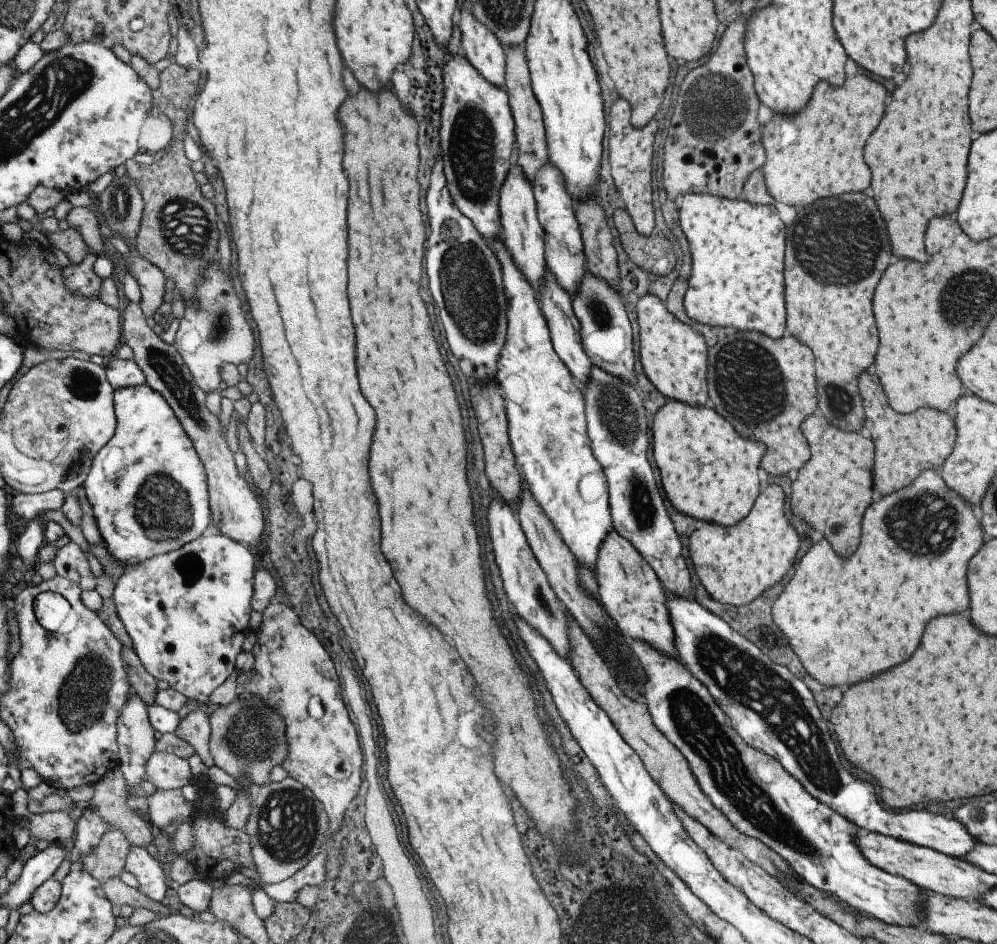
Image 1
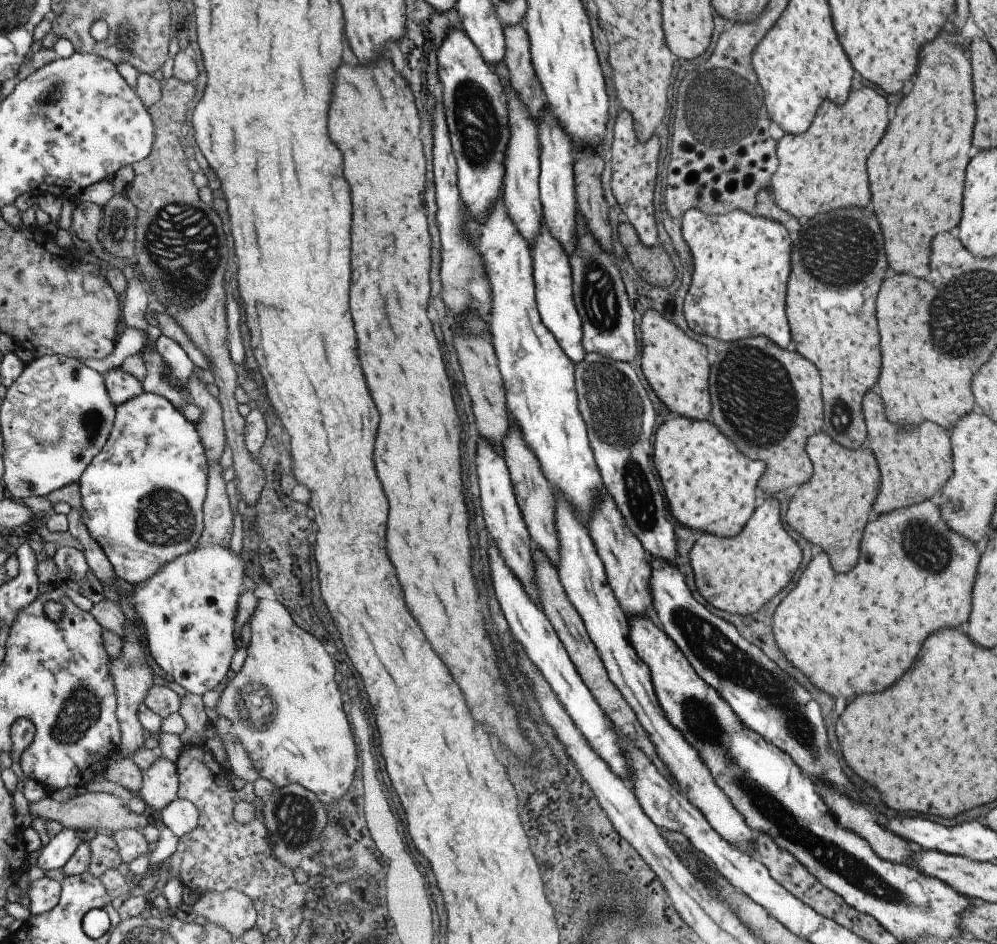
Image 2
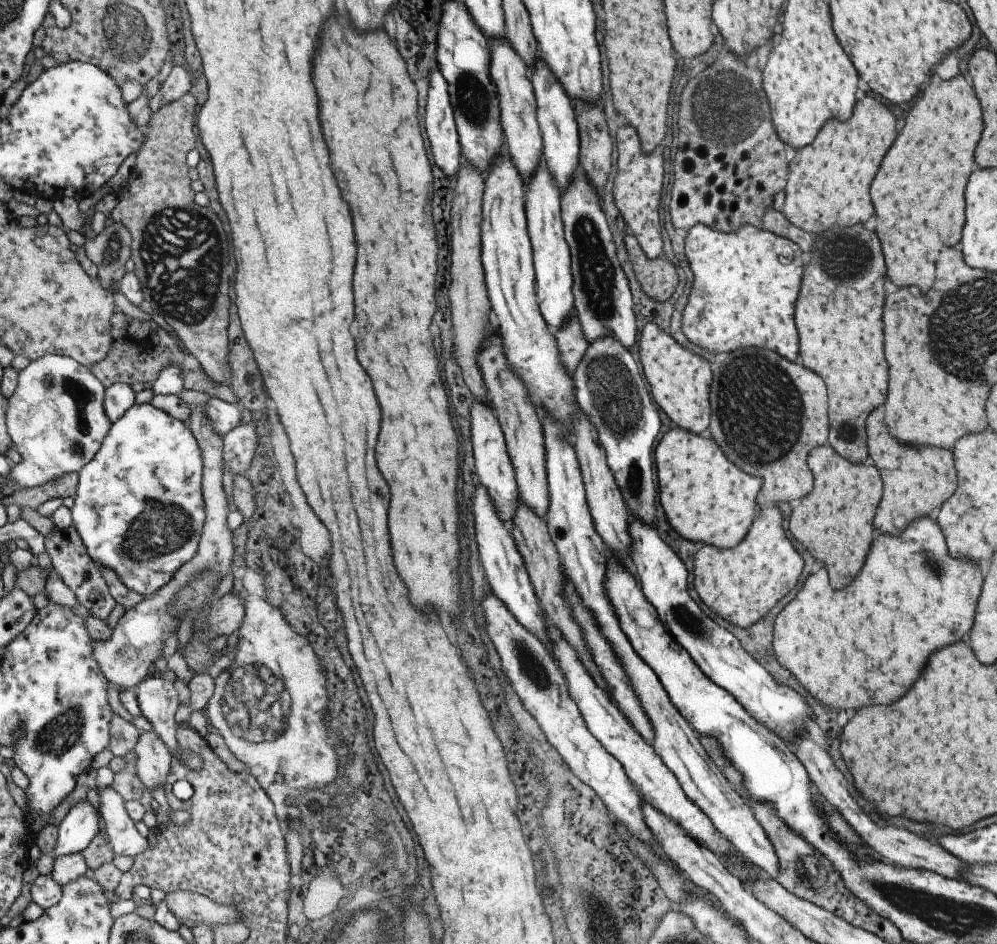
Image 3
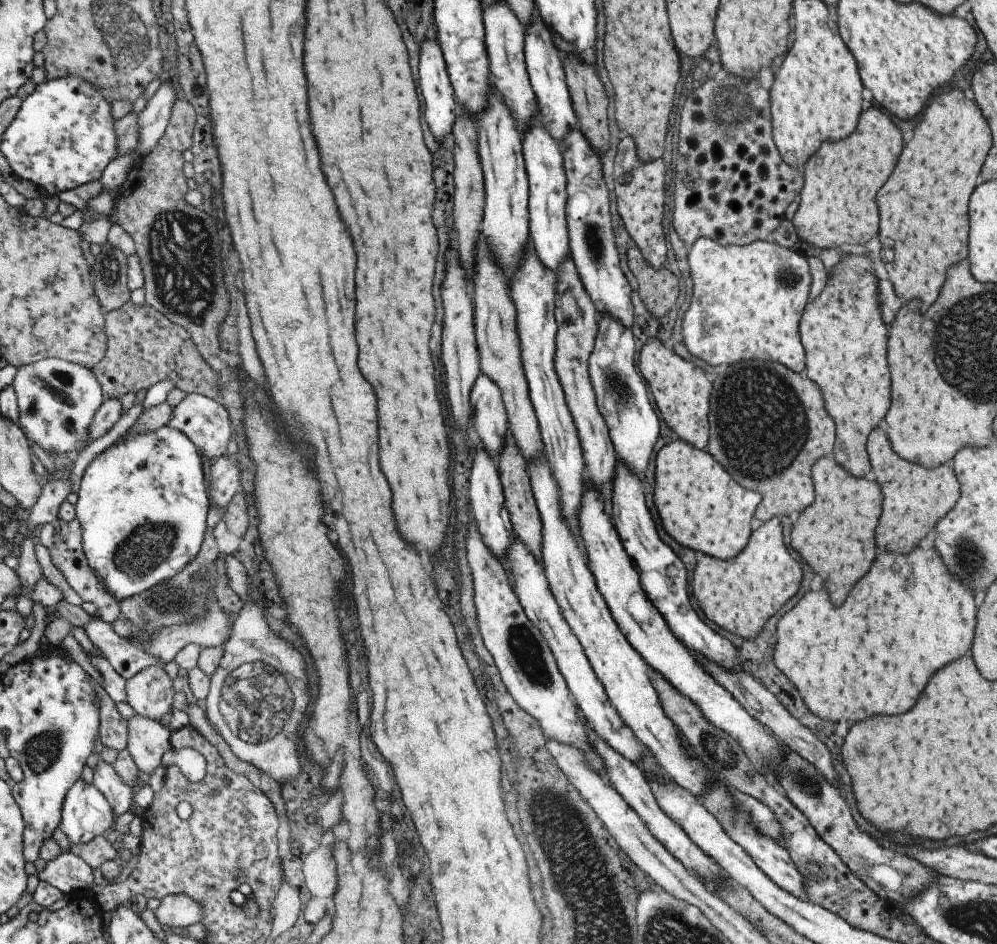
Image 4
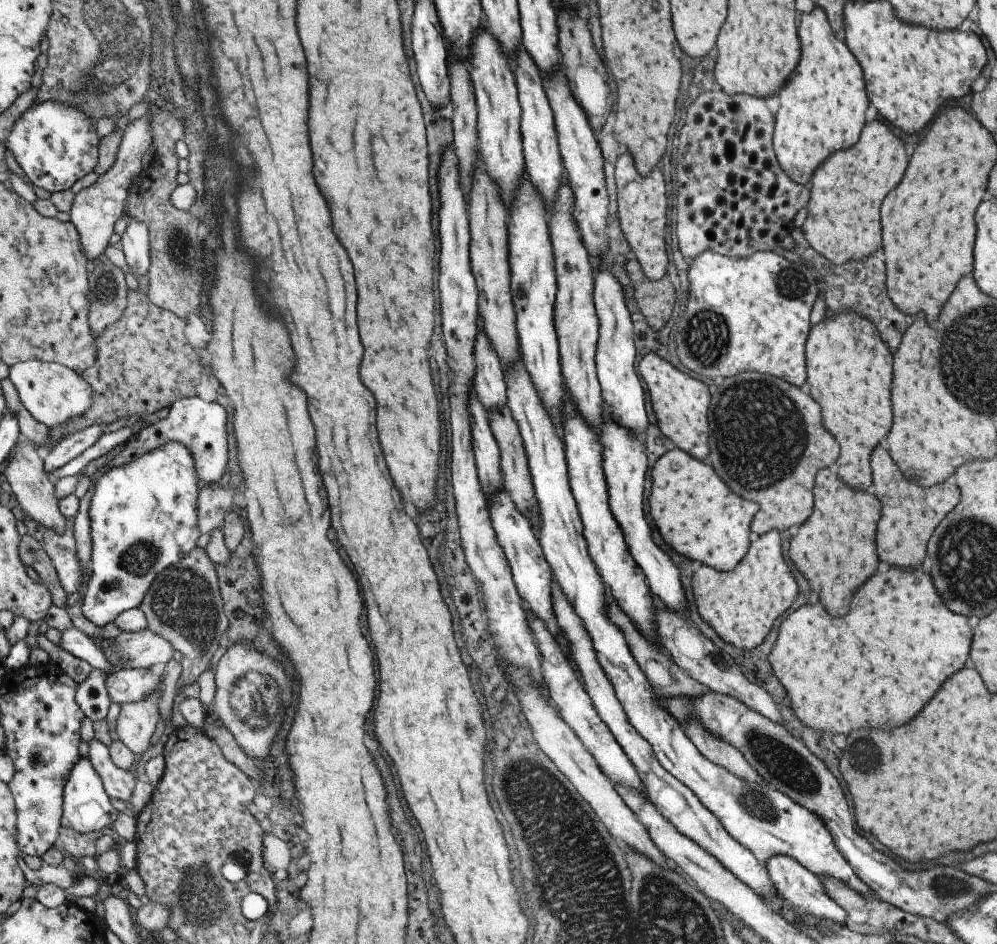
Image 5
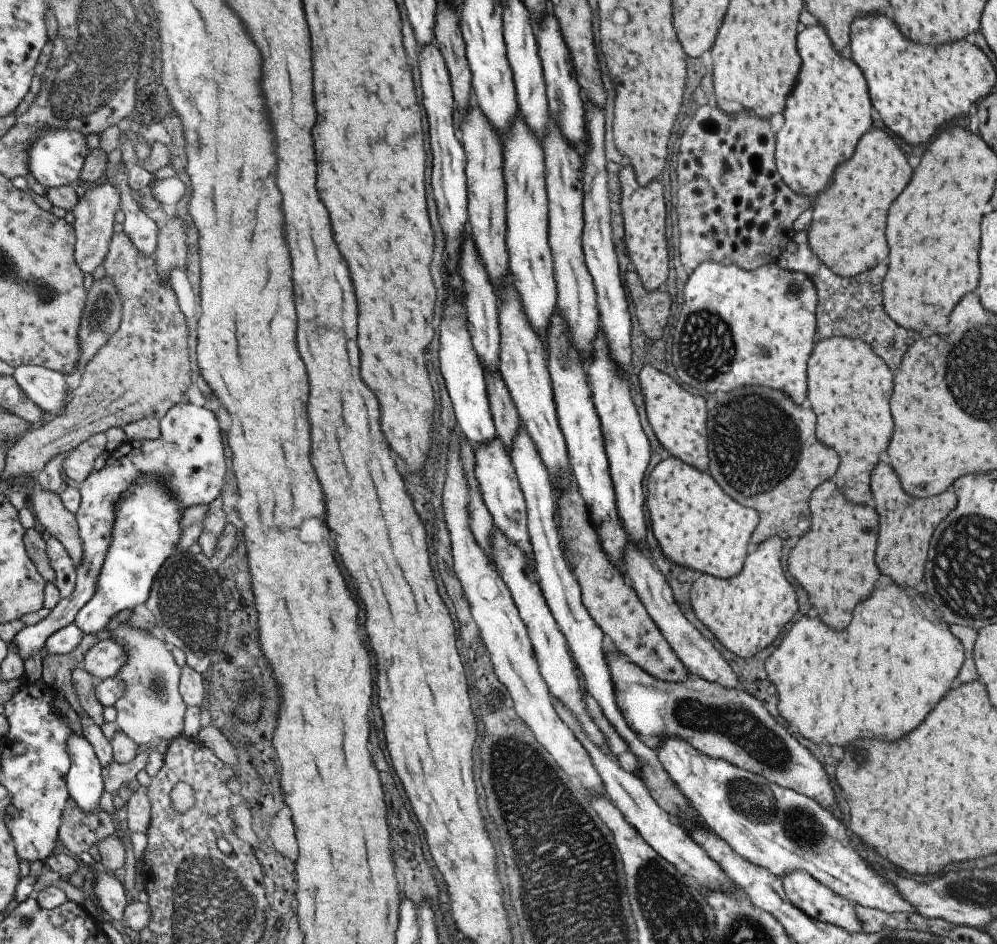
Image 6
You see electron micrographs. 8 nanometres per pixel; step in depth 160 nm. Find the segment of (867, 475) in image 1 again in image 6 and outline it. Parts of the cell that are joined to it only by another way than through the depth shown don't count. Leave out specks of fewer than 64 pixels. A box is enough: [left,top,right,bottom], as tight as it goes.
[787,479,879,630]

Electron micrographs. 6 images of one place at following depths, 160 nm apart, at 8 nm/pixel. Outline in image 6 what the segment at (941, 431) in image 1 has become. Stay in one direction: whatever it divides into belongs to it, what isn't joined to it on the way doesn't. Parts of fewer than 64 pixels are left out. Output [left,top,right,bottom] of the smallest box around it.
[871,462,955,586]

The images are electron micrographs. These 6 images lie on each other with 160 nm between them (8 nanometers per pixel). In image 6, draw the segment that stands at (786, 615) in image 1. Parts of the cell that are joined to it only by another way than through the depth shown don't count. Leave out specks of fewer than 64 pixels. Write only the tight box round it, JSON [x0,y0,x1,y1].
[764,584,963,746]

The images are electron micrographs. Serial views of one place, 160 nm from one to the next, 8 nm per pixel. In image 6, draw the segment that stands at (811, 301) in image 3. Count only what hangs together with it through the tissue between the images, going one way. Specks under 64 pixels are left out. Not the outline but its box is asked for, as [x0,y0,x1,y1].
[806,337,893,504]

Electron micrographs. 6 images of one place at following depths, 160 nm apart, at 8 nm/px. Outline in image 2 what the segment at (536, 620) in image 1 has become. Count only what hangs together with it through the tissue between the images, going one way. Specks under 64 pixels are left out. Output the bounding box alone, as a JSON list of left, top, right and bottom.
[475,438,539,606]

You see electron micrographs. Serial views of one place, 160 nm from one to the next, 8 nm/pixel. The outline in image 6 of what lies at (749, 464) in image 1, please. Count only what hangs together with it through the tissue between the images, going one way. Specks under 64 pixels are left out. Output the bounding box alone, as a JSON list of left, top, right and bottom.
[647,457,758,579]

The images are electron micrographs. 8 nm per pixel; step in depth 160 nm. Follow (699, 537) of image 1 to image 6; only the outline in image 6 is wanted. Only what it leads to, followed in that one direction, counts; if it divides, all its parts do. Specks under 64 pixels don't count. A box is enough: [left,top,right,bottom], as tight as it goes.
[690,535,798,659]

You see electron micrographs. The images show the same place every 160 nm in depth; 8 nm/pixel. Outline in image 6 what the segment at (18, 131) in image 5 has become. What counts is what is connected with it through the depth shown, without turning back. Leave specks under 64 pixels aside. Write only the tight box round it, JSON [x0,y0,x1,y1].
[28,129,89,189]

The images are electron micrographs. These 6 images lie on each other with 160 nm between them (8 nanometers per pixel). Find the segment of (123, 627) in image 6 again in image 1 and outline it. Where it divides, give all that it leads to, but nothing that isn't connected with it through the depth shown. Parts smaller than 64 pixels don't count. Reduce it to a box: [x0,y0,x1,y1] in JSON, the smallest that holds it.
[147,789,193,829]

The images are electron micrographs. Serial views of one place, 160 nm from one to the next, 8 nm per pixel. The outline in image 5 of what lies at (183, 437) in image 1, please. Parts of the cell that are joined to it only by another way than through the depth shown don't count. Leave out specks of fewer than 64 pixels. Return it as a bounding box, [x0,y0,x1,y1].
[80,441,200,627]

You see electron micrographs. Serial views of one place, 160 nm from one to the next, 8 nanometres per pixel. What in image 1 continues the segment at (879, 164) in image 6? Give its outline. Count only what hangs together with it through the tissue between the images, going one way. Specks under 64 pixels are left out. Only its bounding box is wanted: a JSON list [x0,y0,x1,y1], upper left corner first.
[761,74,885,208]

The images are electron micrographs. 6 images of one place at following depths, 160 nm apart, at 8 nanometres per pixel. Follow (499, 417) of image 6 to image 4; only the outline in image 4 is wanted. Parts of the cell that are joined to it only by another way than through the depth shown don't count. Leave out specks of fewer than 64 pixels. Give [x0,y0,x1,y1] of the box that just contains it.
[496,432,541,562]

